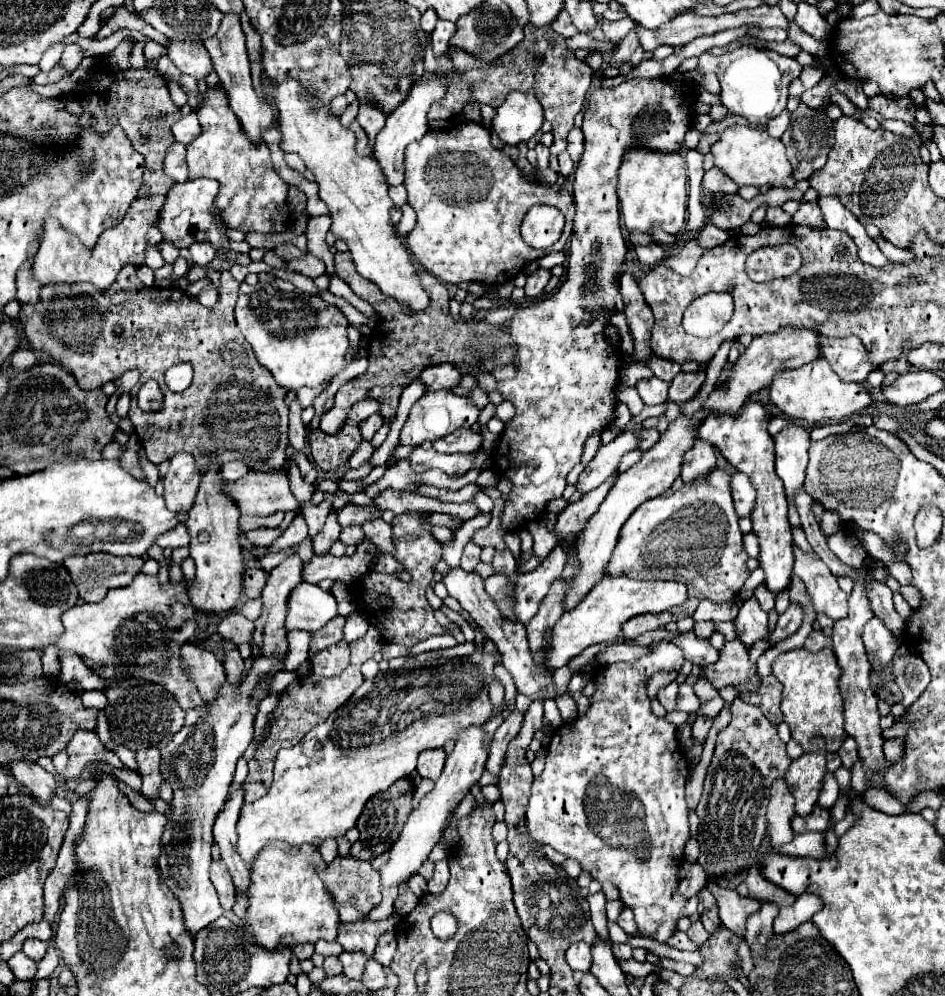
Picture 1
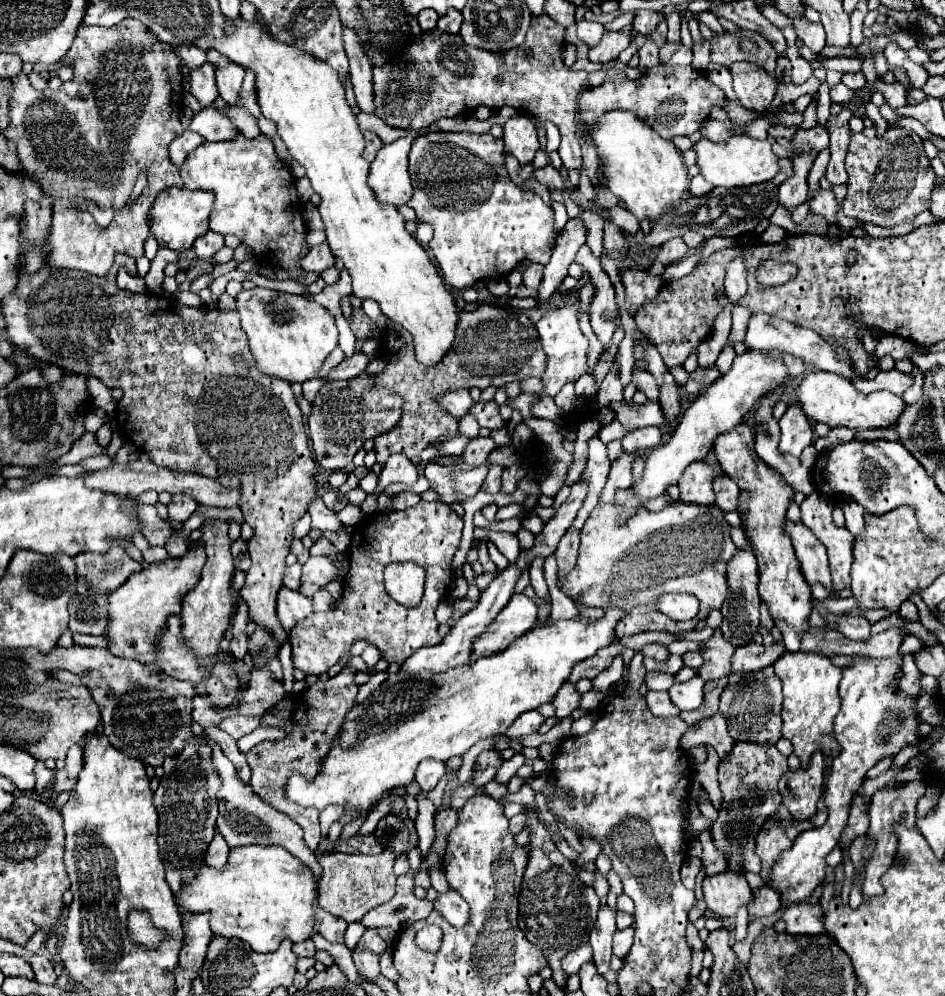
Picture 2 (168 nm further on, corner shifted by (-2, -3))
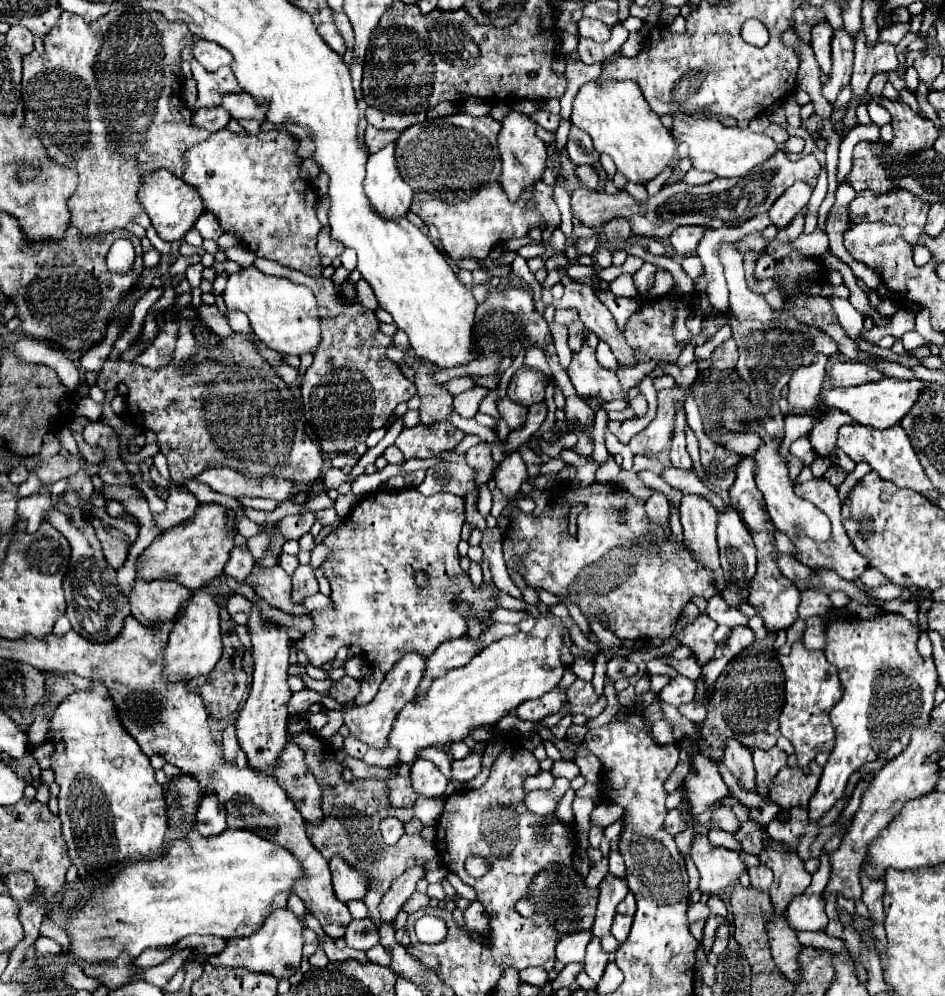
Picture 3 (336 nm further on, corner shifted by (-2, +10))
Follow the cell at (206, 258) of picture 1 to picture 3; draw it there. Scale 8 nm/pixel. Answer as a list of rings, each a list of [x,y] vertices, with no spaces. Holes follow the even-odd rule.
[[[205,211],[197,223],[195,223],[195,229],[201,233],[203,239],[219,239],[223,235],[223,229],[219,227],[219,221],[215,219],[215,215],[211,215],[209,211]]]

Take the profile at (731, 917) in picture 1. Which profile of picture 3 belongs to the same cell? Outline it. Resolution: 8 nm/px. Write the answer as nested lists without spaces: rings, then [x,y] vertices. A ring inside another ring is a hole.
[[[695,835],[691,859],[699,869],[699,889],[707,895],[723,895],[729,887],[737,885],[741,873],[747,869],[737,851],[711,847],[707,837]]]

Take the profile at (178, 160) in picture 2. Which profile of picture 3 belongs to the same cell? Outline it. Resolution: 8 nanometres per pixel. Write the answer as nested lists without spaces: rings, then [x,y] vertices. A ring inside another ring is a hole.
[[[211,107],[211,109],[199,109],[193,115],[193,127],[207,129],[209,133],[215,133],[219,129],[225,129],[231,115],[223,107]]]

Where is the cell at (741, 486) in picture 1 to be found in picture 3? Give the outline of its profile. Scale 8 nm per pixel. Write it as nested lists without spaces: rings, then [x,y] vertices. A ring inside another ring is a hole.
[[[705,433],[697,435],[697,439],[701,451],[701,465],[707,471],[709,483],[723,493],[729,491],[735,481],[735,465],[739,461],[739,455],[713,443]]]

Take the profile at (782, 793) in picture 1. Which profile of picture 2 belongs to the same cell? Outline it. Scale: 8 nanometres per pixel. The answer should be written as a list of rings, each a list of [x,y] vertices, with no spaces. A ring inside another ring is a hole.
[[[769,820],[765,822],[763,826],[765,832],[759,832],[757,834],[757,840],[755,840],[755,854],[761,858],[761,876],[765,880],[765,884],[771,884],[771,868],[773,864],[779,860],[781,852],[785,852],[787,848],[791,848],[791,840],[787,838],[785,830],[781,824]]]

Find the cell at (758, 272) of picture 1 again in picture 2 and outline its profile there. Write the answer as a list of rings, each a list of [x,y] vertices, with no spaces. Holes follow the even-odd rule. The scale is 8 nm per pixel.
[[[767,260],[767,264],[763,264],[763,268],[759,270],[759,282],[767,286],[783,284],[793,276],[795,276],[795,268],[791,268],[791,264],[779,264],[773,260]]]

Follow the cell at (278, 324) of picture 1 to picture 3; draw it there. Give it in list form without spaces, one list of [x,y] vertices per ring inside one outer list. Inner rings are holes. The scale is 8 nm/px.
[[[251,265],[239,273],[229,275],[223,297],[229,309],[243,311],[249,317],[253,333],[269,349],[301,357],[305,353],[313,353],[315,347],[319,347],[321,339],[319,305],[315,295],[307,287],[295,285],[281,277],[265,275]]]

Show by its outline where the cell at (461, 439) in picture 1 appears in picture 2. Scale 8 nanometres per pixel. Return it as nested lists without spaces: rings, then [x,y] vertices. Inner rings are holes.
[[[477,436],[477,438],[473,438],[473,440],[467,444],[467,448],[465,448],[465,452],[463,452],[463,462],[465,462],[465,464],[485,464],[487,456],[489,456],[493,450],[495,450],[493,438],[481,438],[481,436]]]

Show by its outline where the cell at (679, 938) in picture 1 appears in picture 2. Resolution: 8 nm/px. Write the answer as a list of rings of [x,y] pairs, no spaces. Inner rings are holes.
[[[692,950],[692,961],[691,961],[691,970],[690,976],[695,978],[700,978],[700,972],[703,969],[703,950]]]

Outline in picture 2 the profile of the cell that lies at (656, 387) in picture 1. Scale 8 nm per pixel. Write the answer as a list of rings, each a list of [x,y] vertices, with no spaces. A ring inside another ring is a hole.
[[[633,366],[633,384],[637,386],[637,390],[641,390],[643,394],[647,394],[649,400],[655,402],[659,398],[659,390],[657,390],[655,378],[649,374],[649,370]]]

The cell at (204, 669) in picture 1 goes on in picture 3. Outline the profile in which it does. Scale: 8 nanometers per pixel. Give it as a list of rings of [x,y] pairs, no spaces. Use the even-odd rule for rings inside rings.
[[[161,579],[161,581],[135,581],[129,595],[133,617],[145,627],[159,627],[171,621],[179,607],[191,597],[191,591],[183,585]]]

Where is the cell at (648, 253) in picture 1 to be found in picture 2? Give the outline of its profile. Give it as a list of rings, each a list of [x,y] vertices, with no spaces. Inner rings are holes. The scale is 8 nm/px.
[[[673,238],[673,240],[665,242],[665,244],[659,248],[659,252],[657,252],[657,256],[655,256],[651,268],[647,268],[647,272],[653,274],[653,276],[659,276],[659,274],[663,274],[663,270],[665,270],[667,264],[675,264],[675,262],[679,262],[681,258],[685,258],[687,254],[689,254],[689,248],[687,248],[687,244],[683,242],[683,238]]]

